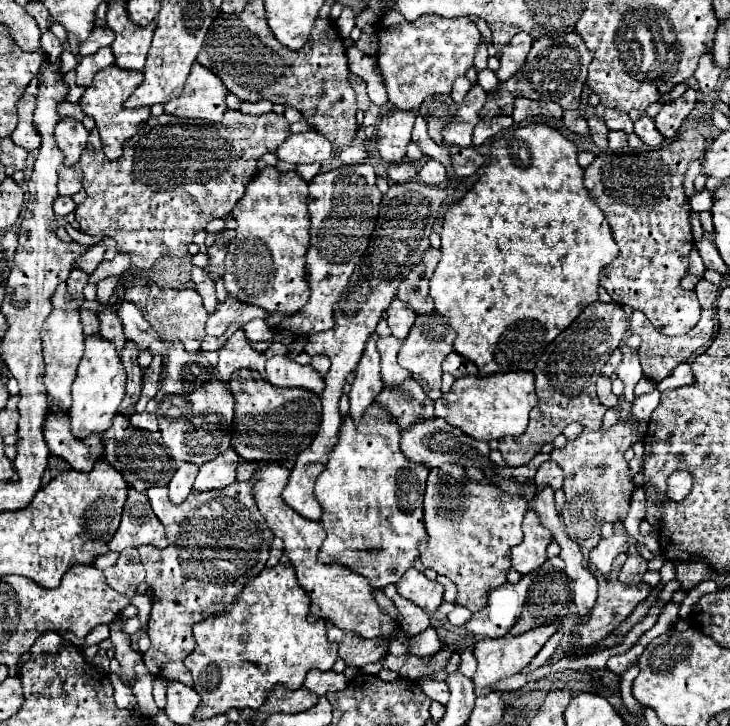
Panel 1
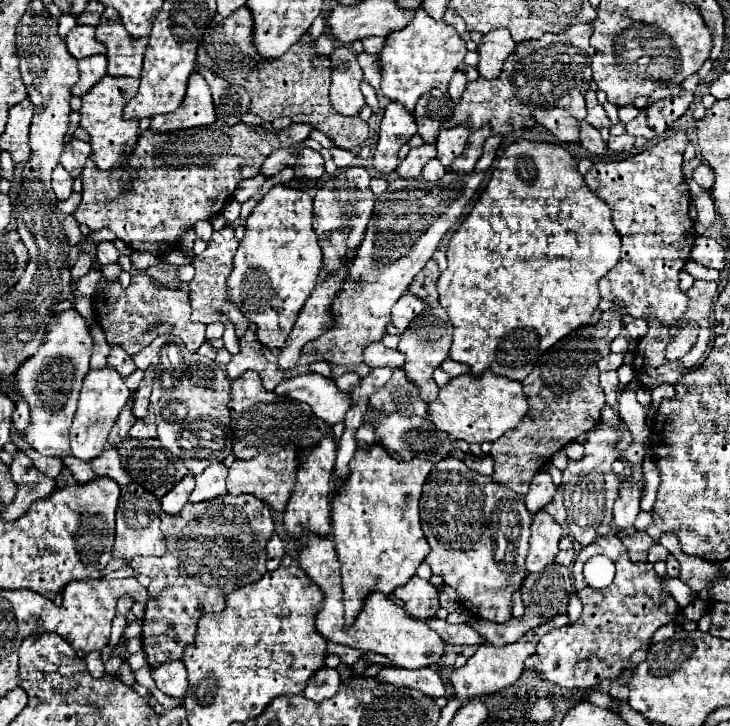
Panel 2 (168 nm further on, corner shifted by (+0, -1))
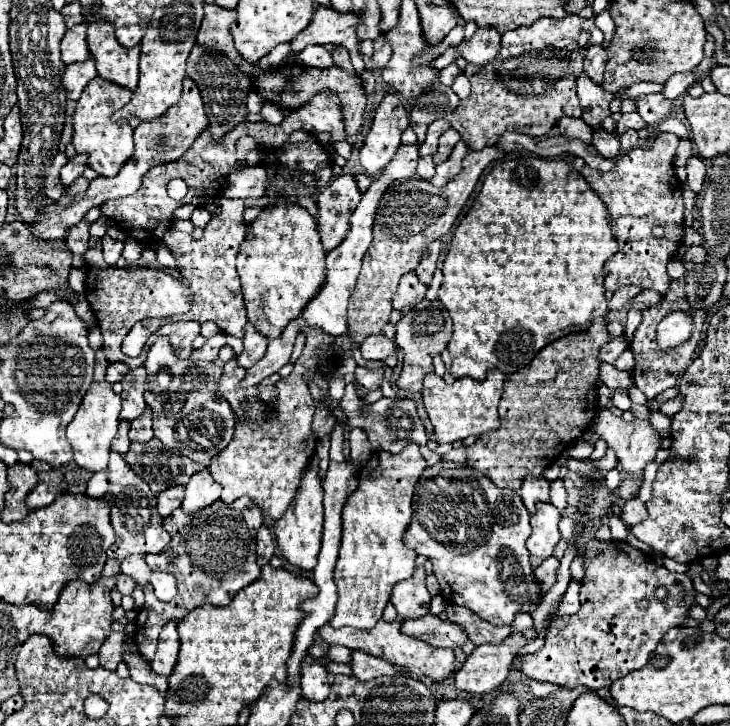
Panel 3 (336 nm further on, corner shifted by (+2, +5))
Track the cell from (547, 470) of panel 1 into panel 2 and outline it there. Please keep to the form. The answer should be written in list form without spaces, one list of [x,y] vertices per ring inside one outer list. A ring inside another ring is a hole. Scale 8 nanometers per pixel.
[[[538,472],[538,474],[534,476],[534,480],[530,482],[530,492],[524,496],[526,508],[528,508],[530,512],[542,510],[548,502],[552,502],[556,490],[558,490],[558,486],[552,482],[550,474],[548,474],[548,472]]]

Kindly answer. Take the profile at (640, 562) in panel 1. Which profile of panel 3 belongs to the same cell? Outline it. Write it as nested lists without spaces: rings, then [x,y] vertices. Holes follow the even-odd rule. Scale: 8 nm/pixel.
[[[638,496],[626,500],[624,510],[622,510],[622,520],[624,520],[626,524],[634,526],[634,524],[638,524],[638,522],[642,522],[642,520],[646,520],[646,518],[648,518],[648,514],[646,514],[646,504],[644,504]]]

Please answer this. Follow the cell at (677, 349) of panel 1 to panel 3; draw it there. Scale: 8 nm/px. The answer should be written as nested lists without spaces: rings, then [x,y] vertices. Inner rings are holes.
[[[694,332],[692,338],[688,338],[684,344],[682,344],[682,350],[660,350],[658,344],[650,338],[632,338],[632,352],[634,352],[634,358],[636,358],[636,366],[634,366],[634,384],[636,388],[642,390],[642,394],[648,398],[648,400],[654,400],[658,394],[662,394],[664,390],[668,388],[674,388],[678,378],[684,374],[684,370],[688,368],[690,360],[692,360],[692,354],[696,352],[696,346],[700,342],[700,334],[702,332]]]

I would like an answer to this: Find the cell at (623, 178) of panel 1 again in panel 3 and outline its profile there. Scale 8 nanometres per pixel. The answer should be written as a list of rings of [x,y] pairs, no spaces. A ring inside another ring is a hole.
[[[660,134],[650,150],[634,148],[628,154],[616,158],[612,172],[598,172],[590,166],[582,168],[582,178],[588,182],[590,190],[598,194],[608,210],[614,236],[618,240],[618,252],[604,264],[604,286],[616,292],[624,286],[652,288],[664,294],[670,286],[670,276],[666,274],[666,264],[674,258],[676,250],[682,246],[682,182],[674,176],[672,158],[676,154],[680,138],[676,134]],[[662,226],[666,234],[662,238],[652,236],[652,228]]]

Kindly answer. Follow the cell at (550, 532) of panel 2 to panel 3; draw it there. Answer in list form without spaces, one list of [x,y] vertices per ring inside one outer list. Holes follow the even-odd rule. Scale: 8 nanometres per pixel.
[[[550,502],[536,504],[536,514],[532,514],[530,518],[532,534],[526,542],[530,550],[532,568],[540,566],[546,558],[550,558],[554,546],[560,542],[562,536],[558,530],[558,520],[560,520],[560,510],[556,506],[552,506]]]

